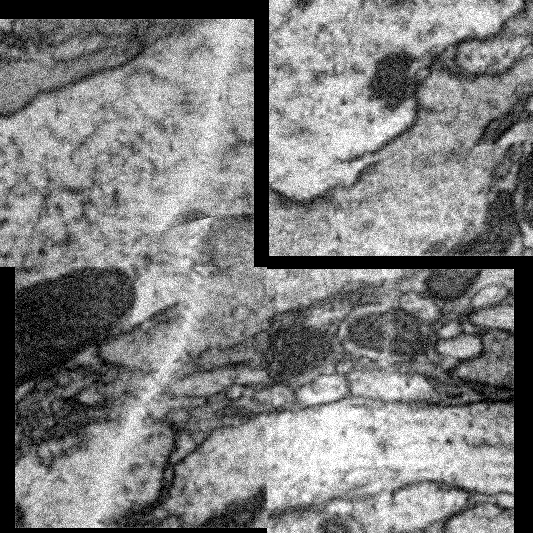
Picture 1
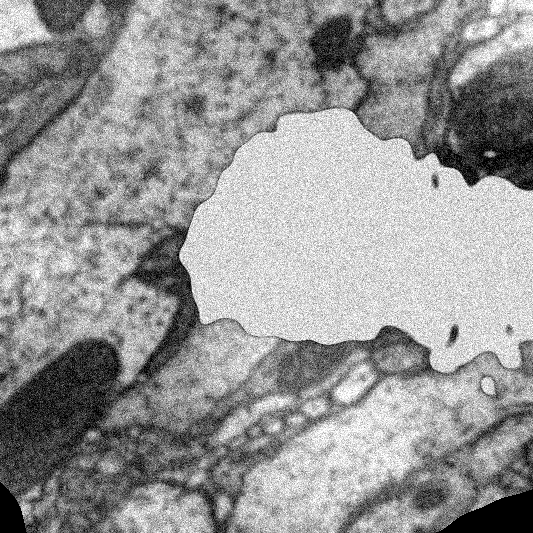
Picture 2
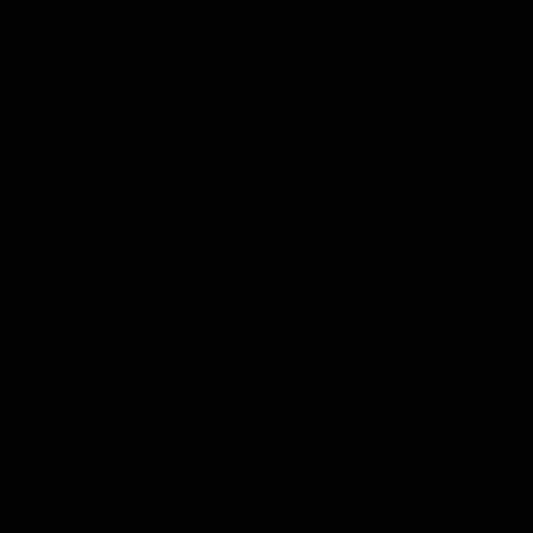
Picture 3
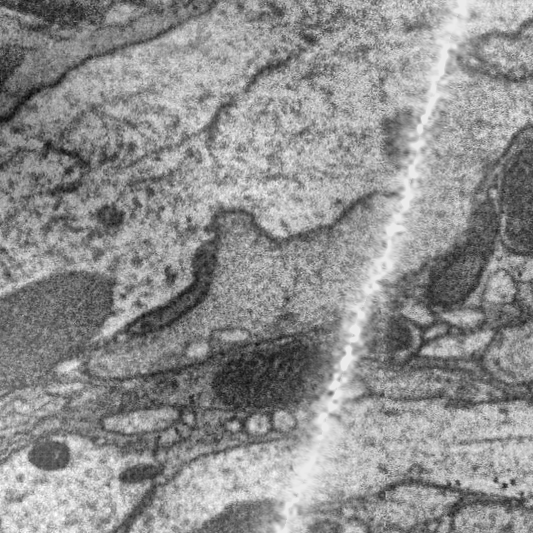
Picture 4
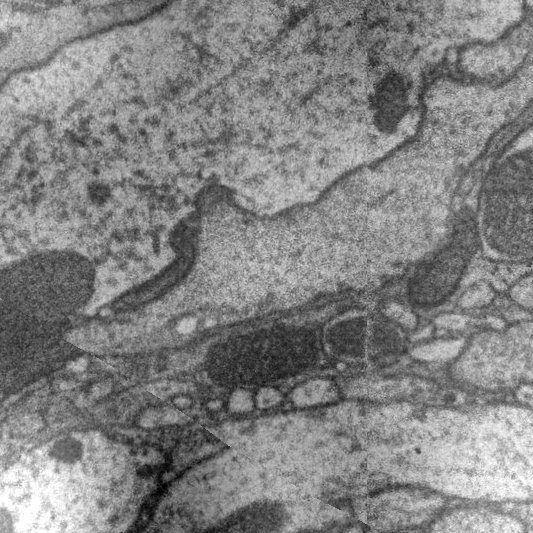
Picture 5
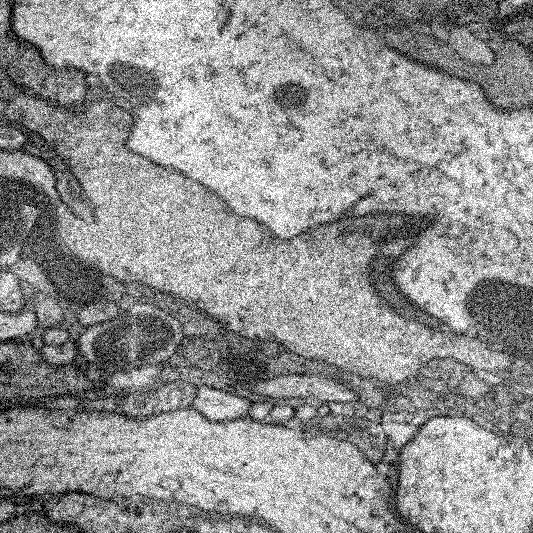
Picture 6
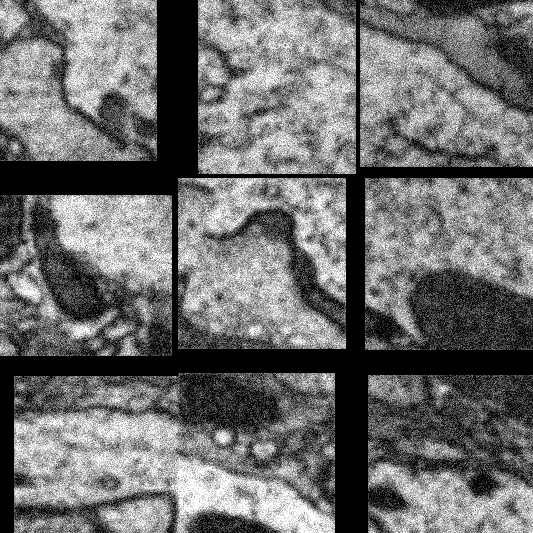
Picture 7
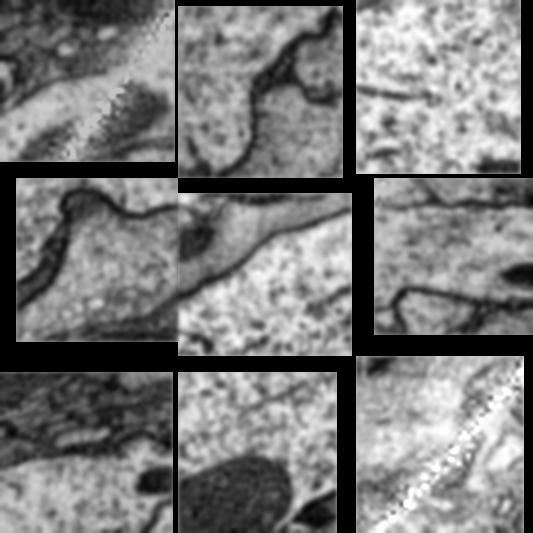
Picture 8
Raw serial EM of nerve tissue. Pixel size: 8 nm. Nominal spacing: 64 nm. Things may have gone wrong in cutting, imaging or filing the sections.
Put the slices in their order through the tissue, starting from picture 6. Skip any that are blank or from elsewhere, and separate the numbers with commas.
6, 2, 1, 5, 4, 7, 8

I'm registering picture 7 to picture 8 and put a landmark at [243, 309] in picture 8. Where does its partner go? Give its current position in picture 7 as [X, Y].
[459, 119]

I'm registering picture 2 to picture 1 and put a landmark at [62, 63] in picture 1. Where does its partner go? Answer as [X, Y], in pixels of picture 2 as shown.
[23, 109]

